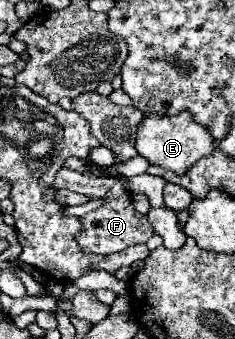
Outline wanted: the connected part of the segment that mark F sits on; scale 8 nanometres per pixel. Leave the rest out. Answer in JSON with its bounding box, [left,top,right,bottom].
[77,183,155,255]

